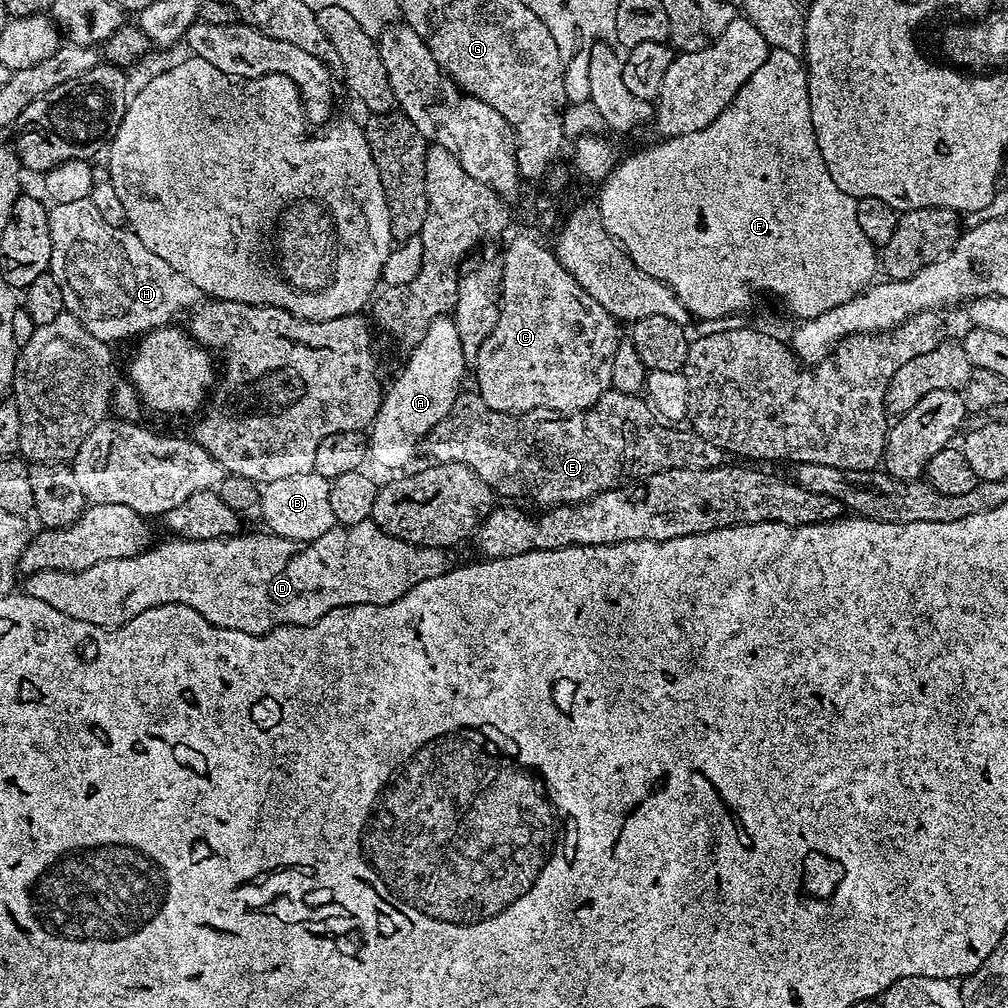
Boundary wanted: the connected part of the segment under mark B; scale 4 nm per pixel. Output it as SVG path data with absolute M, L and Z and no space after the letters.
M310 471L294 474L290 478L274 478L274 482L260 489L258 513L268 523L267 531L289 542L307 542L322 538L331 528L337 527L334 510L330 510L330 486L332 481L322 474Z

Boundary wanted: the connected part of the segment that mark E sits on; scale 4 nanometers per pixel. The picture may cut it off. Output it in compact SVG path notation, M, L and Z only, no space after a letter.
M609 390L602 394L602 398L598 398L598 402L594 402L594 406L590 406L585 412L574 412L571 414L560 415L554 412L547 412L544 408L538 410L530 410L529 412L521 412L515 416L507 412L499 412L498 410L490 410L490 406L486 406L484 399L478 394L461 394L456 397L456 405L448 411L448 416L442 418L442 422L438 422L438 426L434 426L428 432L426 437L426 448L428 444L428 452L433 456L436 464L465 464L470 466L470 470L474 470L474 474L478 474L478 478L482 478L482 482L492 484L492 468L500 468L500 488L498 484L498 492L504 496L521 496L524 500L533 500L536 504L544 504L540 506L555 506L558 504L581 504L583 500L589 500L591 496L597 496L600 492L605 492L611 488L621 487L629 482L639 482L646 476L652 476L655 472L662 470L670 470L671 468L719 468L725 463L726 453L718 446L714 446L714 442L706 442L706 438L702 438L698 433L685 430L685 432L675 432L675 427L669 426L667 423L658 419L656 412L650 407L647 399L641 398L639 395L630 393L617 392Z

